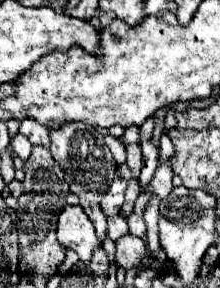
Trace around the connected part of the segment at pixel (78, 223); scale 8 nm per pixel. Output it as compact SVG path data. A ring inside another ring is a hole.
M67 205L61 211L57 239L65 249L75 251L81 261L91 261L93 249L99 245L95 229L79 205Z

